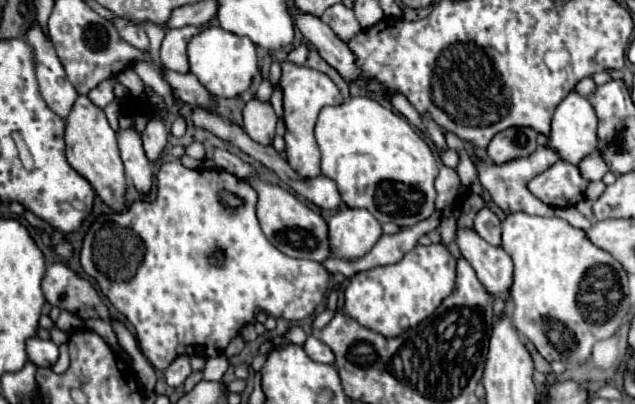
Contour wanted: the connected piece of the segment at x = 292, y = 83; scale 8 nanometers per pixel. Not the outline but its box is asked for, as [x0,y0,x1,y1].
[281,62,343,178]

